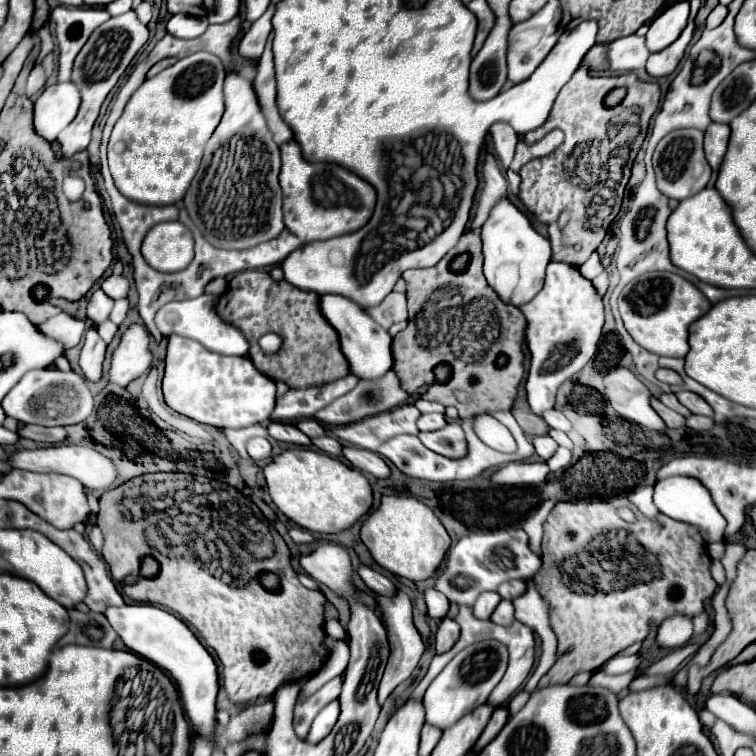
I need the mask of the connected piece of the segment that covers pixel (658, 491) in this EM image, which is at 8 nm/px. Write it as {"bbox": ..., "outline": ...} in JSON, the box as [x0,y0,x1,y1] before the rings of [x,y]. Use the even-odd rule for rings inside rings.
{"bbox":[654,476,726,544],"outline":[[[672,476],[672,478],[658,480],[654,484],[654,504],[662,514],[666,514],[674,520],[682,520],[686,524],[698,526],[704,542],[710,544],[710,542],[724,540],[726,520],[722,518],[722,514],[718,514],[718,508],[714,506],[714,502],[710,502],[710,492],[698,480],[688,478],[688,476]]]}

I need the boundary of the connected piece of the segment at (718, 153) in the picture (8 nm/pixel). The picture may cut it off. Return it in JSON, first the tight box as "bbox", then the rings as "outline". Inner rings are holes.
{"bbox":[704,122,730,172],"outline":[[[712,122],[704,132],[704,154],[706,154],[706,160],[714,172],[718,172],[718,168],[722,164],[722,158],[726,154],[726,146],[728,146],[728,138],[730,138],[728,124]]]}

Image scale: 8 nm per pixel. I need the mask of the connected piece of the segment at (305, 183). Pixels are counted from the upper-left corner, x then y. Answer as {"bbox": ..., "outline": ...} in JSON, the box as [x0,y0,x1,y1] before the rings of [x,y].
{"bbox":[280,140,376,242],"outline":[[[296,140],[282,144],[280,150],[282,150],[280,186],[284,192],[284,224],[290,232],[294,232],[294,236],[298,236],[302,242],[326,240],[348,232],[356,232],[370,220],[376,204],[376,192],[366,180],[358,178],[356,174],[338,164],[304,160]]]}

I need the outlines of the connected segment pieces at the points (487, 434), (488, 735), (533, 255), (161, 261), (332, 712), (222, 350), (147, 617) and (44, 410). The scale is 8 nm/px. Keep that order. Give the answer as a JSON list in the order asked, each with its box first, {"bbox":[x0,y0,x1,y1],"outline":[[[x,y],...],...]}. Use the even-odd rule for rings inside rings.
[{"bbox":[474,414,516,452],"outline":[[[478,414],[476,422],[474,422],[474,430],[486,446],[490,446],[498,452],[514,452],[516,450],[516,442],[514,442],[510,430],[506,426],[502,426],[490,414]]]},{"bbox":[476,706,508,752],"outline":[[[500,706],[500,708],[496,708],[494,710],[494,714],[492,714],[492,718],[490,718],[490,722],[486,724],[486,728],[484,728],[484,732],[482,732],[482,736],[478,738],[478,742],[476,742],[476,750],[480,752],[484,746],[482,744],[488,744],[490,740],[494,740],[494,736],[502,730],[502,726],[508,722],[508,708],[504,708],[504,706]]]},{"bbox":[482,198,550,306],"outline":[[[506,198],[498,202],[490,218],[482,226],[482,242],[484,242],[484,276],[488,284],[496,290],[500,300],[522,306],[530,302],[544,286],[546,266],[550,262],[550,242],[540,236],[530,220]]]},{"bbox":[142,222,194,272],"outline":[[[162,222],[156,224],[144,238],[142,242],[142,256],[144,260],[154,268],[154,270],[162,270],[168,268],[166,272],[178,272],[182,268],[186,268],[192,258],[194,258],[194,240],[192,240],[192,232],[180,224],[180,222]]]},{"bbox":[304,700,338,744],"outline":[[[338,700],[330,702],[312,722],[308,736],[304,738],[304,742],[308,744],[318,744],[322,738],[326,738],[330,734],[330,730],[334,728],[334,722],[338,720]]]},{"bbox":[156,294,250,356],"outline":[[[202,294],[194,300],[182,300],[182,302],[170,302],[166,306],[162,306],[156,314],[156,326],[160,328],[160,332],[164,336],[170,334],[178,334],[178,336],[186,336],[192,338],[196,342],[200,342],[202,346],[206,346],[210,352],[216,354],[226,354],[226,356],[244,356],[250,348],[248,338],[244,336],[244,332],[228,322],[224,322],[218,314],[216,314],[216,302],[218,296],[208,296]]]},{"bbox":[110,604,218,736],"outline":[[[124,604],[110,610],[112,628],[126,644],[126,648],[148,662],[170,672],[174,682],[180,688],[180,698],[186,710],[186,716],[194,724],[194,730],[202,736],[212,736],[216,724],[216,694],[218,694],[218,670],[216,662],[208,650],[198,642],[190,628],[176,618],[174,614],[152,606],[152,604]]]},{"bbox":[2,368,94,426],"outline":[[[46,368],[46,370],[26,372],[22,380],[4,396],[2,408],[6,416],[16,418],[22,424],[68,426],[68,424],[84,422],[94,412],[94,398],[86,386],[86,380],[76,372]]]}]

